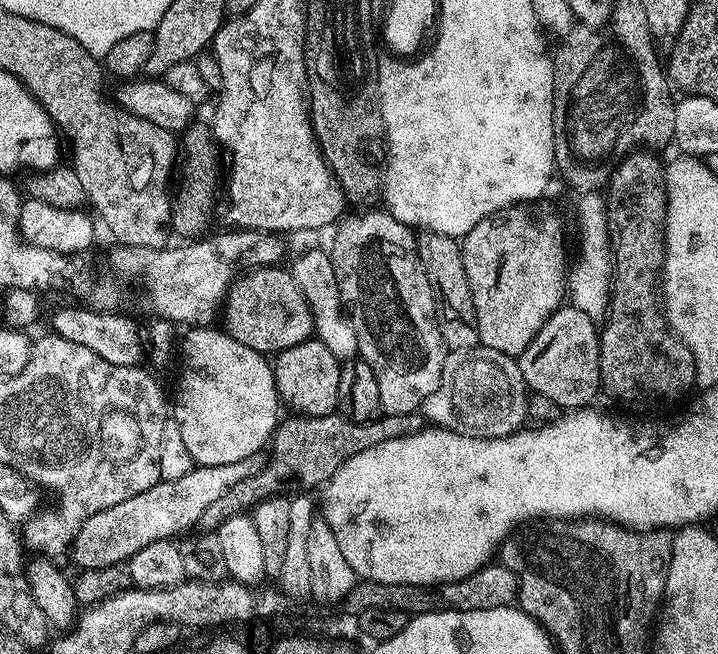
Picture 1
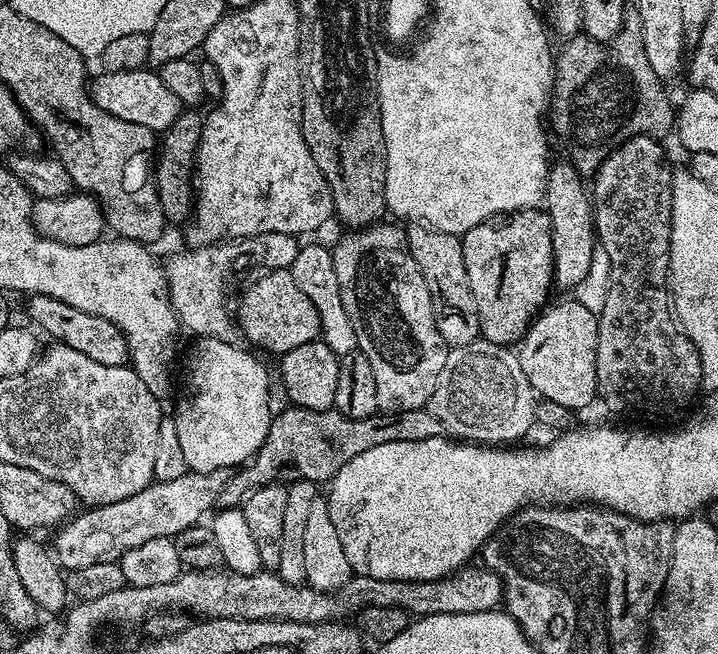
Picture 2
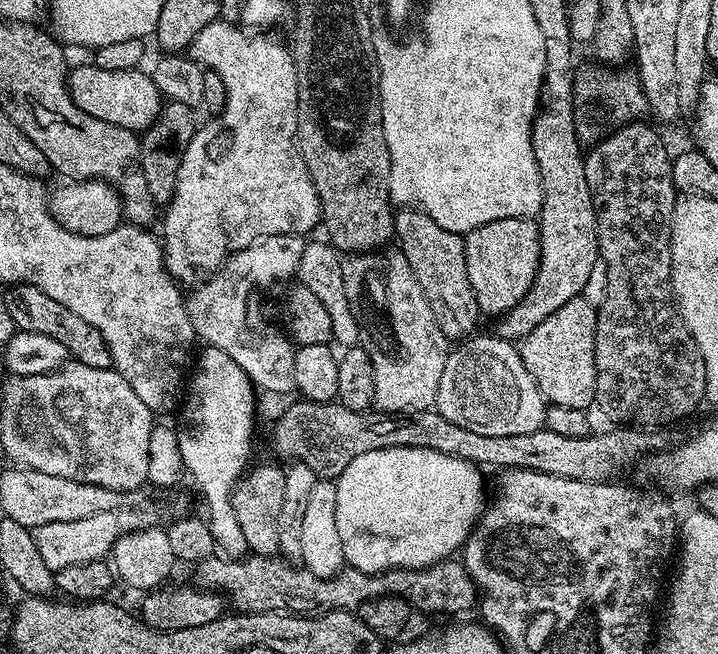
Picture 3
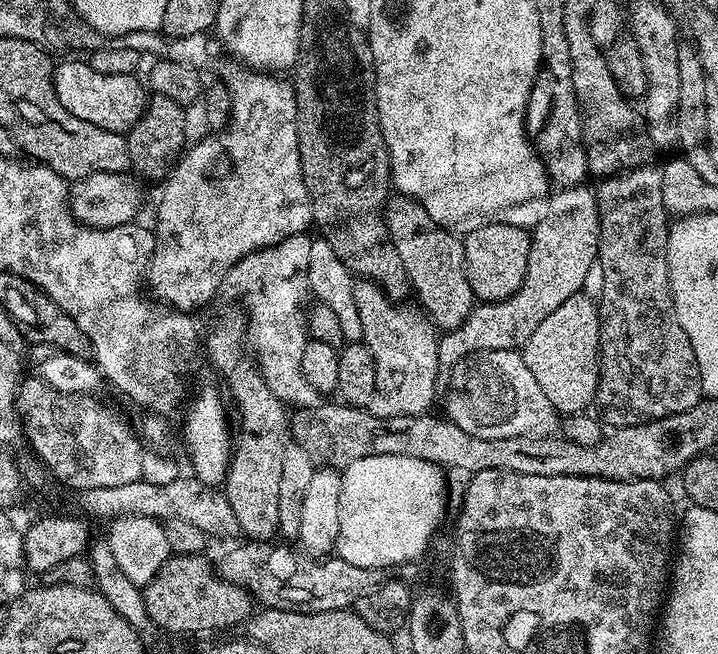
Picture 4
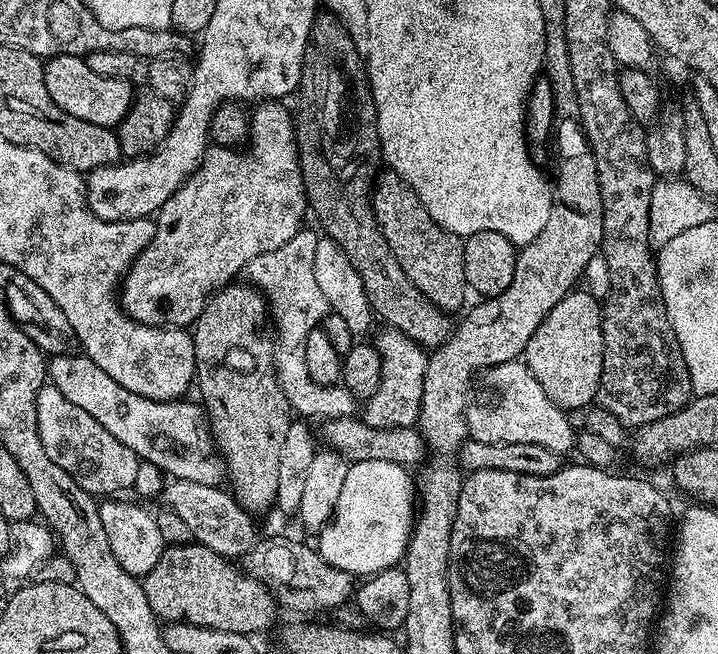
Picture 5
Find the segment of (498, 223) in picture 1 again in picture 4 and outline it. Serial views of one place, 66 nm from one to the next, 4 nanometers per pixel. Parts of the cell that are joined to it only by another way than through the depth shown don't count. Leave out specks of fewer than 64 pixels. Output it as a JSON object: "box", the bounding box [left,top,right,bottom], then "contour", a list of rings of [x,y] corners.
{"box":[463,224,532,301],"contour":[[[487,224],[467,233],[463,241],[466,278],[477,301],[505,300],[514,294],[514,290],[518,290],[518,286],[522,286],[532,241],[527,229],[515,228],[509,224]]]}

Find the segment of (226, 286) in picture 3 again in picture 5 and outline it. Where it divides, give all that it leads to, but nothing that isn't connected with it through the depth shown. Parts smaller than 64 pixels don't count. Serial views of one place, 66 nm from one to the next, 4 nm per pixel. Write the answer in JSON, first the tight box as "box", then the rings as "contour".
{"box":[246,230,358,422],"contour":[[[302,230],[294,234],[290,242],[278,246],[278,250],[266,250],[266,254],[258,254],[258,258],[251,260],[246,269],[247,283],[264,293],[274,321],[274,336],[278,341],[274,348],[276,377],[282,386],[282,394],[286,394],[286,402],[290,402],[297,417],[317,422],[353,415],[358,408],[358,401],[348,388],[319,384],[308,379],[304,340],[310,330],[319,325],[330,311],[326,294],[322,294],[322,289],[314,278],[314,250],[318,250],[320,239],[317,233]]]}

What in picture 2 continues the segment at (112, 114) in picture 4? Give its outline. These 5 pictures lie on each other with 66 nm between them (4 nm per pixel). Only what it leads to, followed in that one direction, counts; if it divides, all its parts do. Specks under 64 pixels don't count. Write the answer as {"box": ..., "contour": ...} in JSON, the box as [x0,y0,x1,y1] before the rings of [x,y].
{"box":[90,67,180,134],"contour":[[[143,67],[121,72],[101,71],[99,75],[97,80],[95,77],[91,81],[90,95],[95,104],[106,110],[106,114],[114,114],[114,118],[122,118],[124,122],[138,122],[157,134],[167,132],[180,117],[180,99],[170,90],[166,90],[166,82],[162,82],[159,71]]]}

